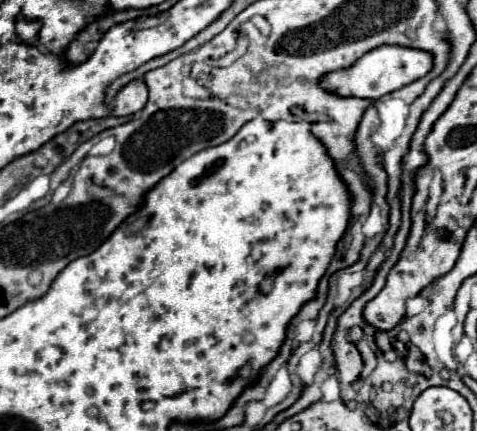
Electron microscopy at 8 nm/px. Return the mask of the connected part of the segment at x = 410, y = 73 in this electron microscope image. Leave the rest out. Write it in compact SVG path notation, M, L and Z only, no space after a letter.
M380 46L380 48L370 50L362 58L358 58L354 66L324 74L324 78L320 78L320 86L339 96L377 100L422 78L430 68L432 68L432 54L424 50L414 50L414 48L404 48L404 46Z

